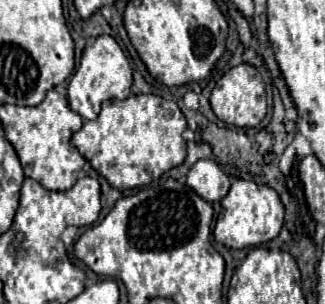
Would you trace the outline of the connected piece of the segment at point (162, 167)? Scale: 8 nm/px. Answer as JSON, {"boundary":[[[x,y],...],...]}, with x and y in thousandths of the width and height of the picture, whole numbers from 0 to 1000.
{"boundary":[[[400,313],[382,332],[345,326],[314,339],[314,365],[289,398],[265,398],[234,444],[222,444],[222,477],[265,516],[265,530],[357,622],[412,622],[455,609],[498,569],[548,549],[572,516],[572,464],[560,438],[572,431],[572,391],[535,332],[511,332],[486,313]]]}

